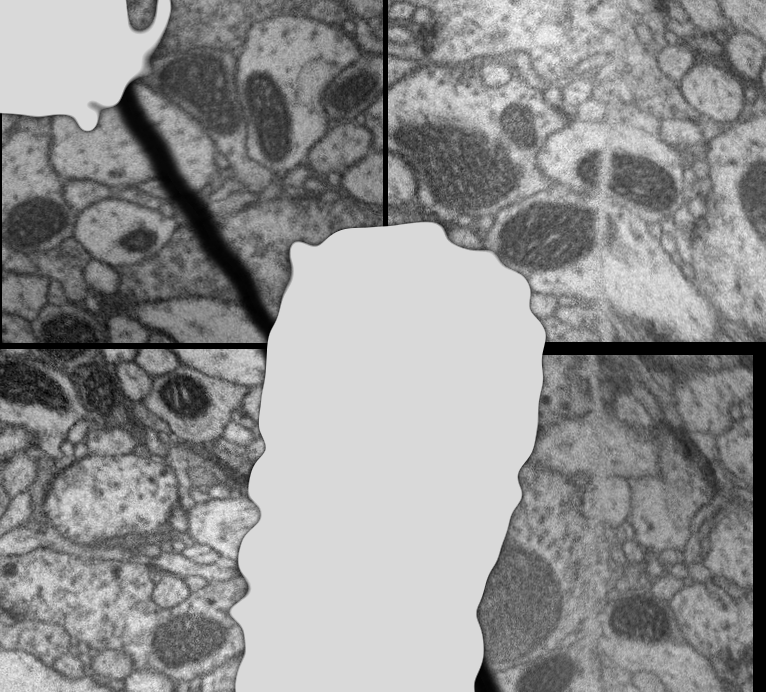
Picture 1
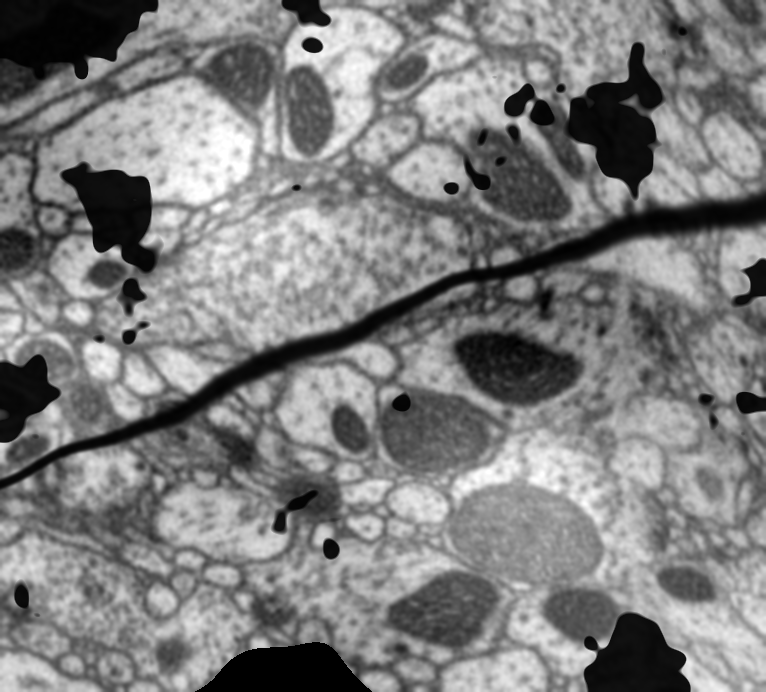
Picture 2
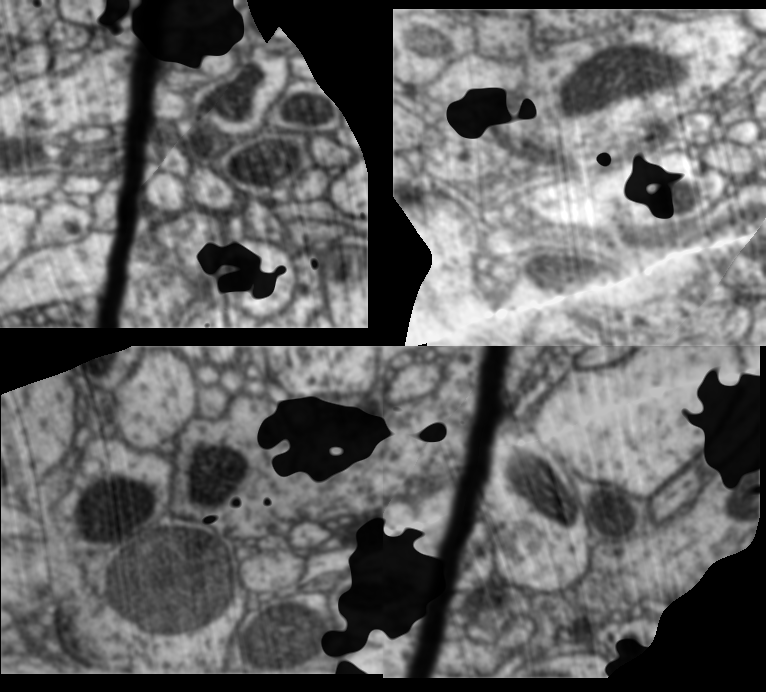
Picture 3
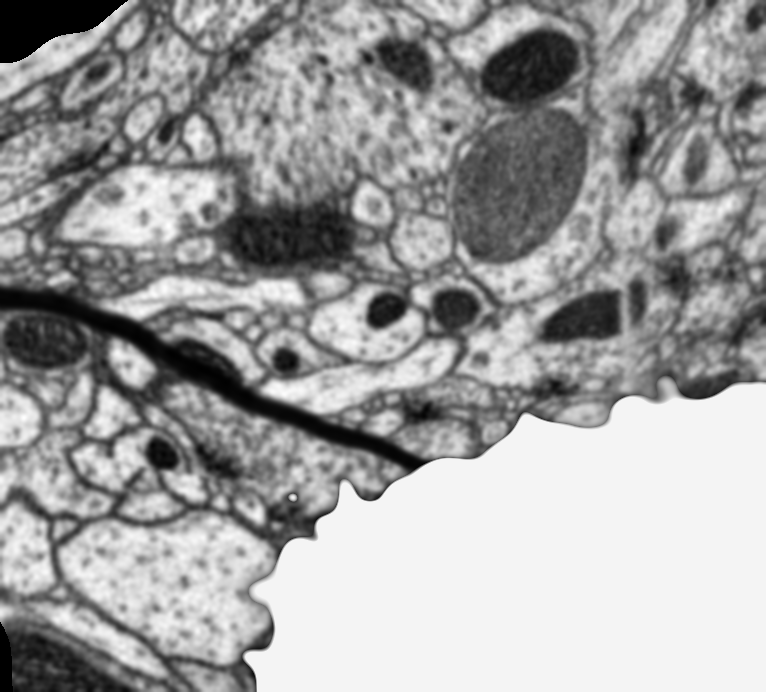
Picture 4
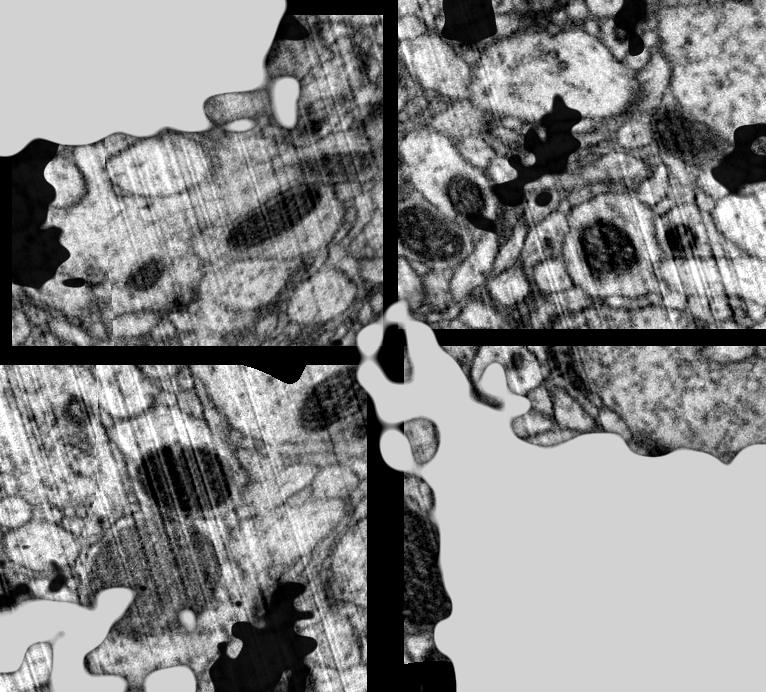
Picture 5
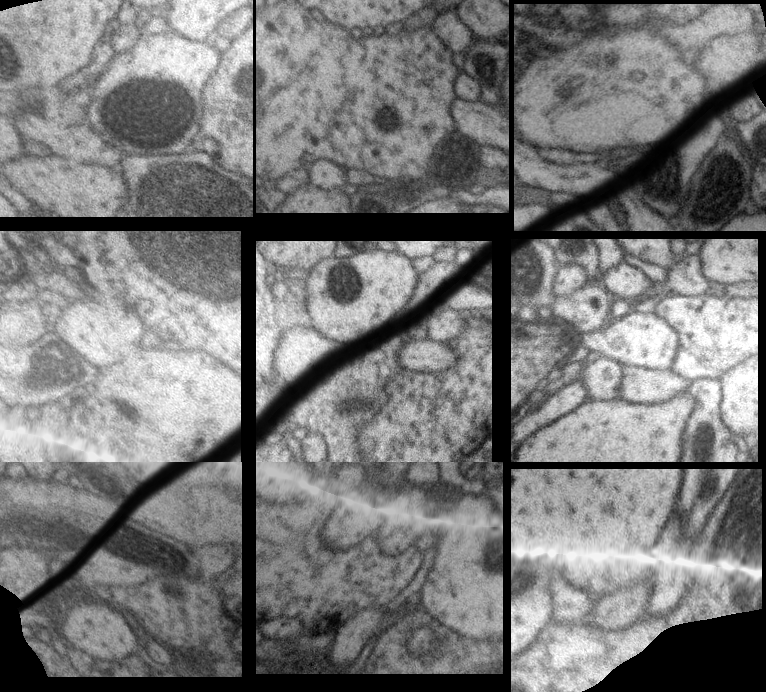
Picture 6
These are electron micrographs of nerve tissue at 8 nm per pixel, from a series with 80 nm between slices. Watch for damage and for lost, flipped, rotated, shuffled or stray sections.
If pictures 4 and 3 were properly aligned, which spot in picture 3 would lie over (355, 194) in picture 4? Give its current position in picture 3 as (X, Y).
(320, 527)

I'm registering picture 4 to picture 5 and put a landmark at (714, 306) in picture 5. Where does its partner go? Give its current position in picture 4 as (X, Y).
(348, 411)

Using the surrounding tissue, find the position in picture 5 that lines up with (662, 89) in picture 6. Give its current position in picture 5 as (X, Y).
(486, 78)

